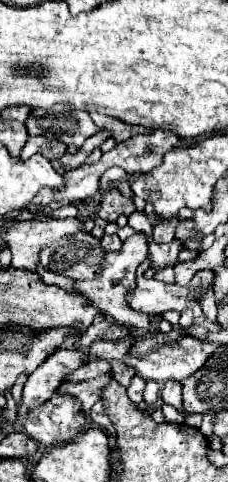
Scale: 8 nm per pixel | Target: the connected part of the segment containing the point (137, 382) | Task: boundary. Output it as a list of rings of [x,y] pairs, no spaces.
[[[133,377],[131,379],[131,385],[127,389],[127,395],[129,395],[129,399],[133,399],[135,405],[143,401],[143,379],[141,377]]]

